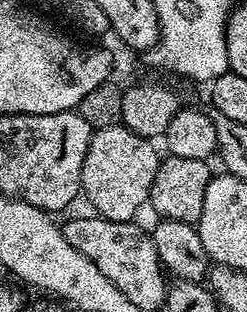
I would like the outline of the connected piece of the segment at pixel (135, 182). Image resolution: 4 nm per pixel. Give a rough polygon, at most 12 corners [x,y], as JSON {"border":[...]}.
{"border":[[120,123],[93,132],[80,187],[99,216],[130,221],[162,160]]}

